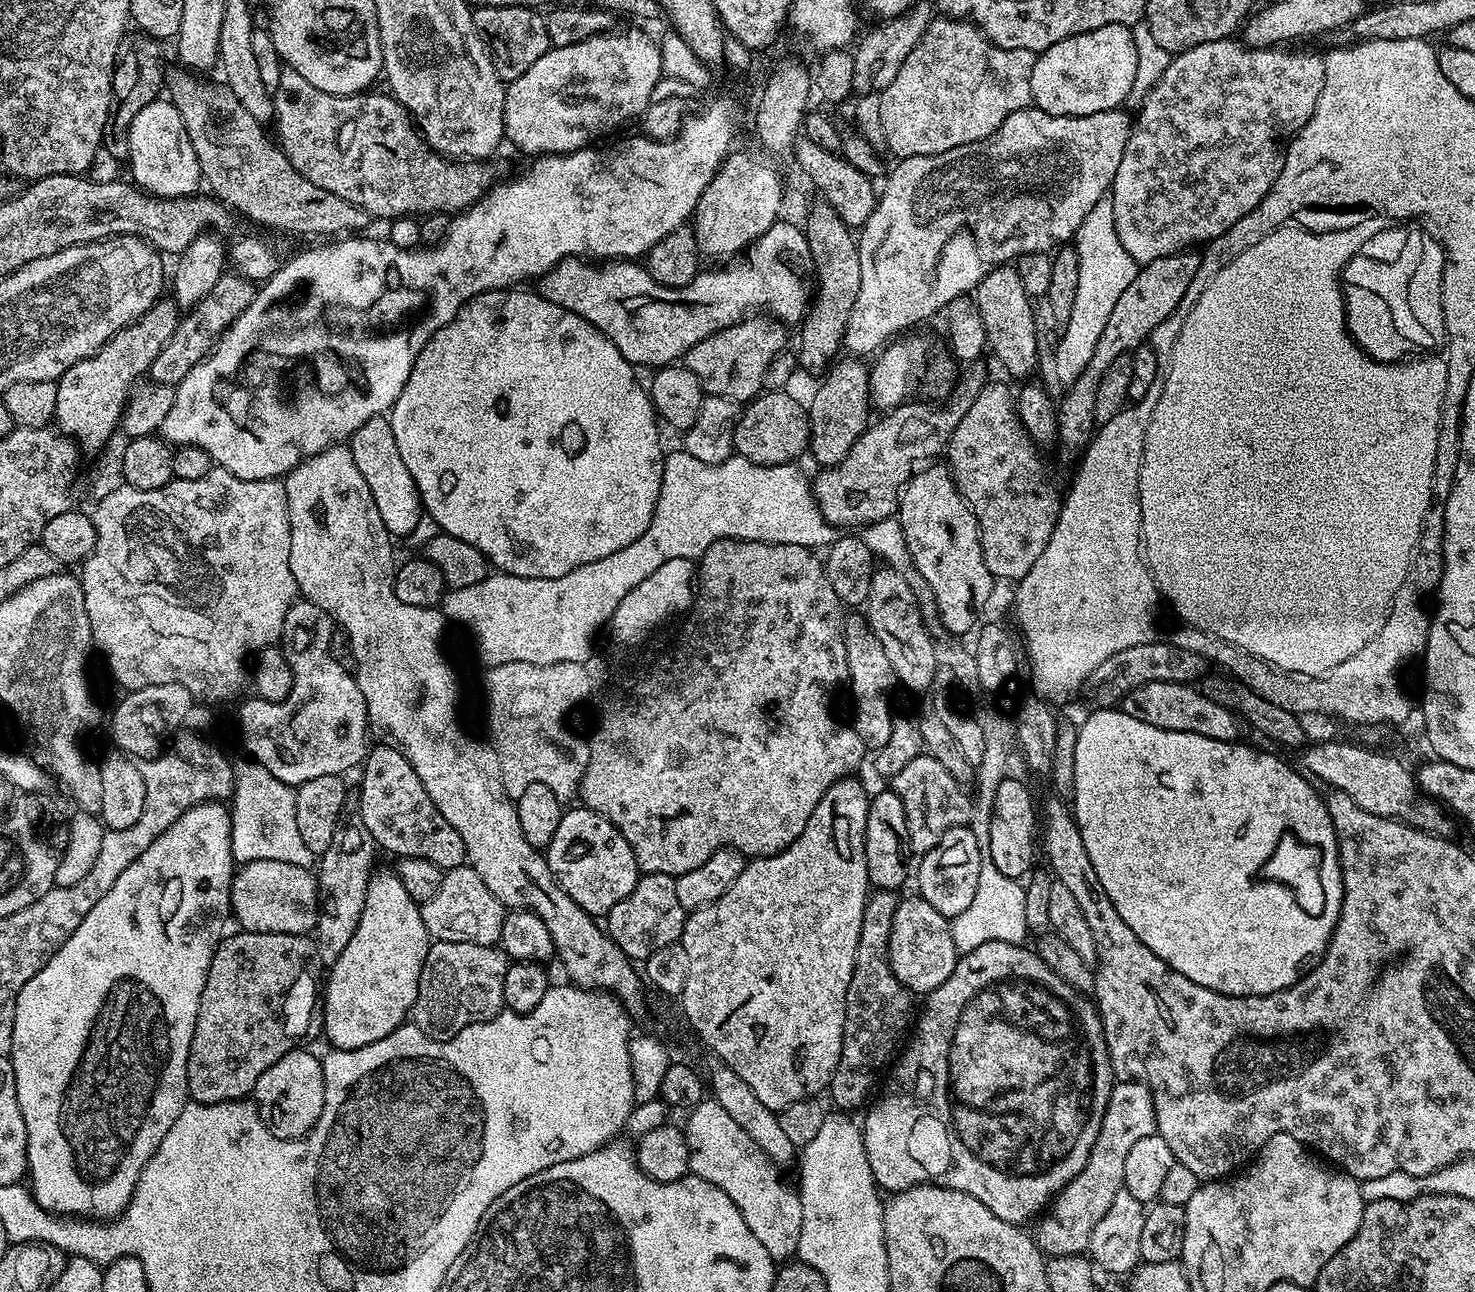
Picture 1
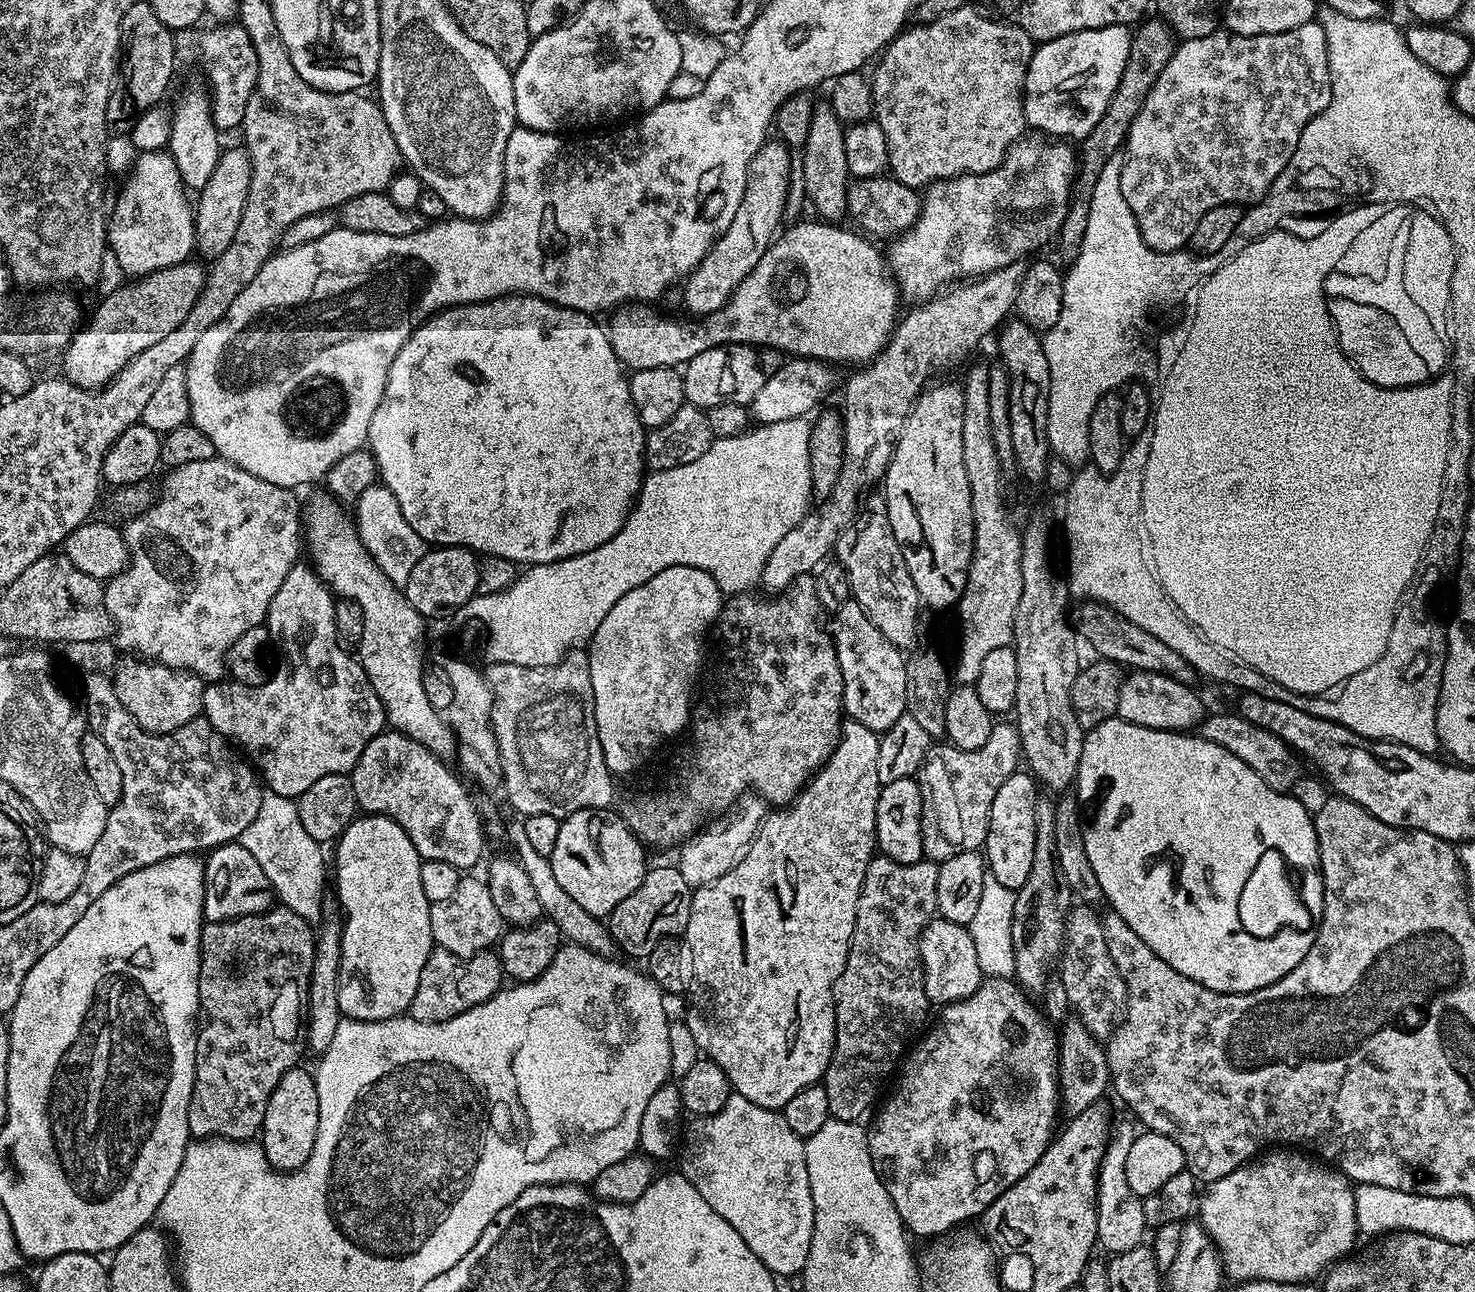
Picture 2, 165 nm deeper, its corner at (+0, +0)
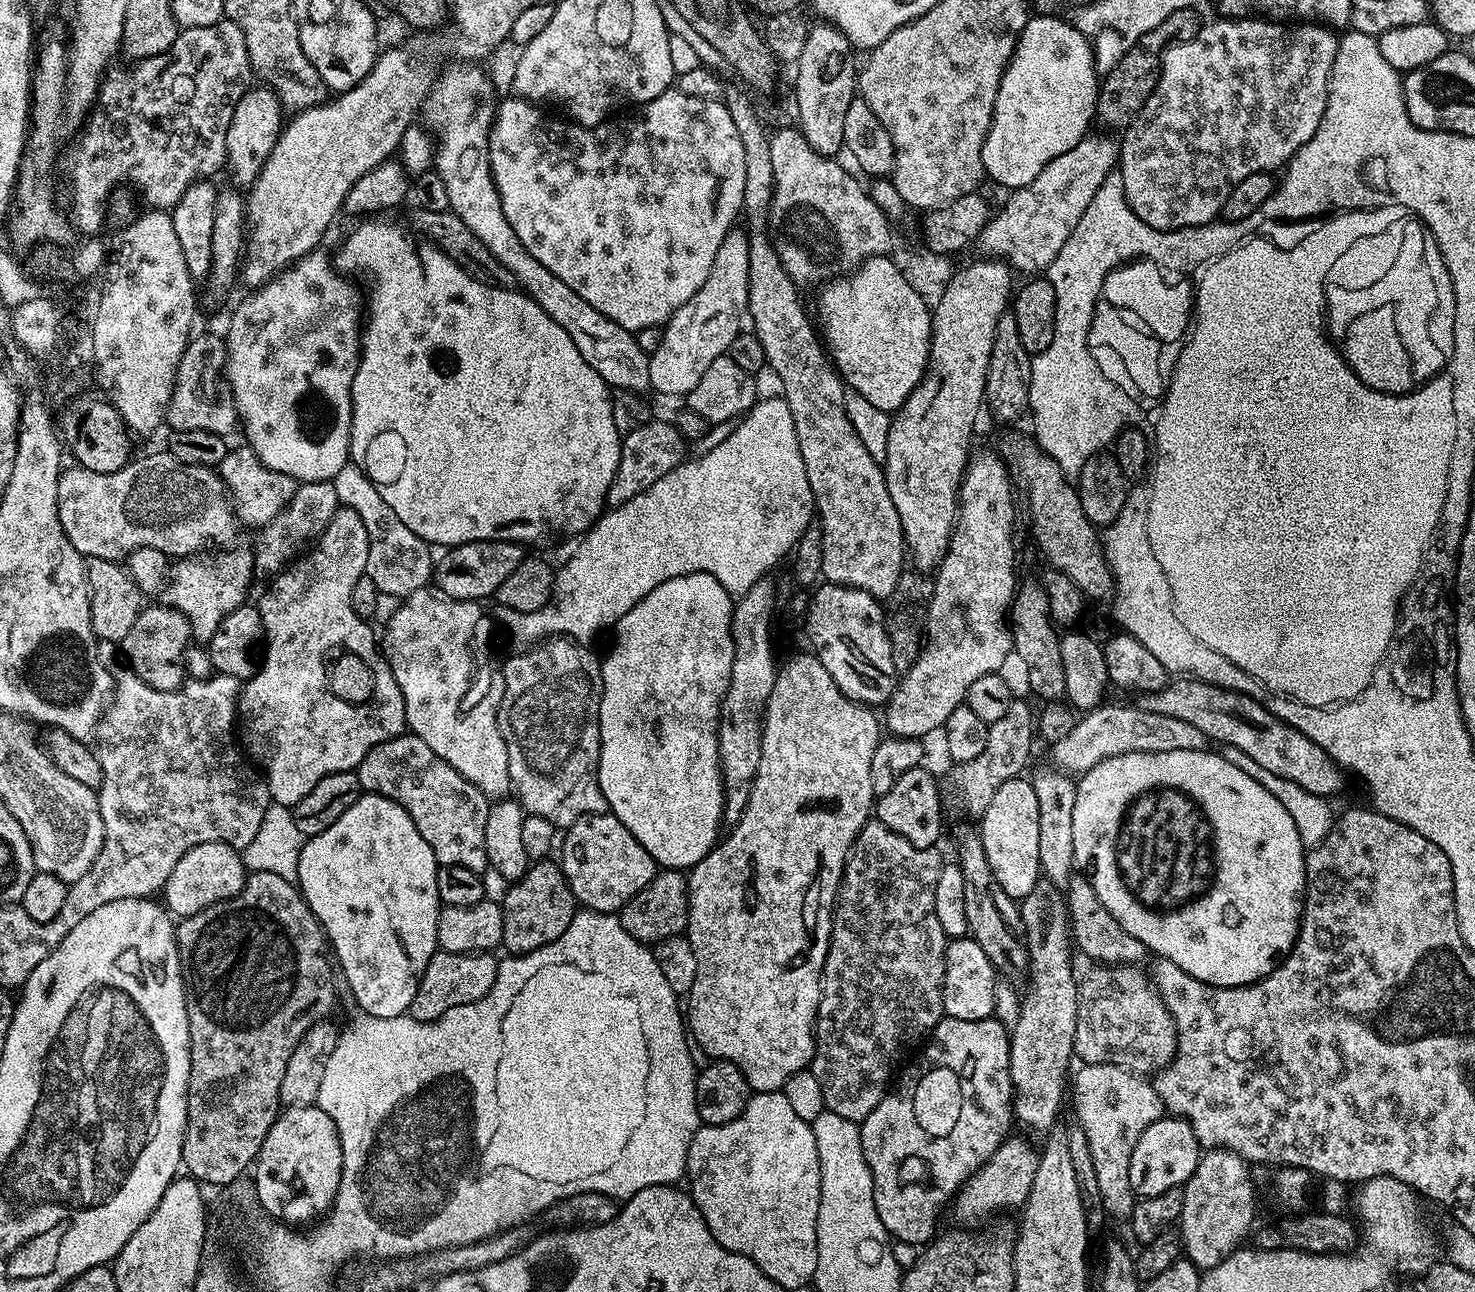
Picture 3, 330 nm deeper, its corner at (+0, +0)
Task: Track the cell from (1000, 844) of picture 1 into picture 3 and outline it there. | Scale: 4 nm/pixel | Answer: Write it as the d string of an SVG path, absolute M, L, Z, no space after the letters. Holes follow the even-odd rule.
M1031 779L1002 782L990 806L986 806L983 816L979 817L978 824L980 841L986 850L986 862L990 862L994 878L998 878L998 886L1006 890L1011 900L1024 900L1042 879L1038 858L1038 797L1034 795Z

